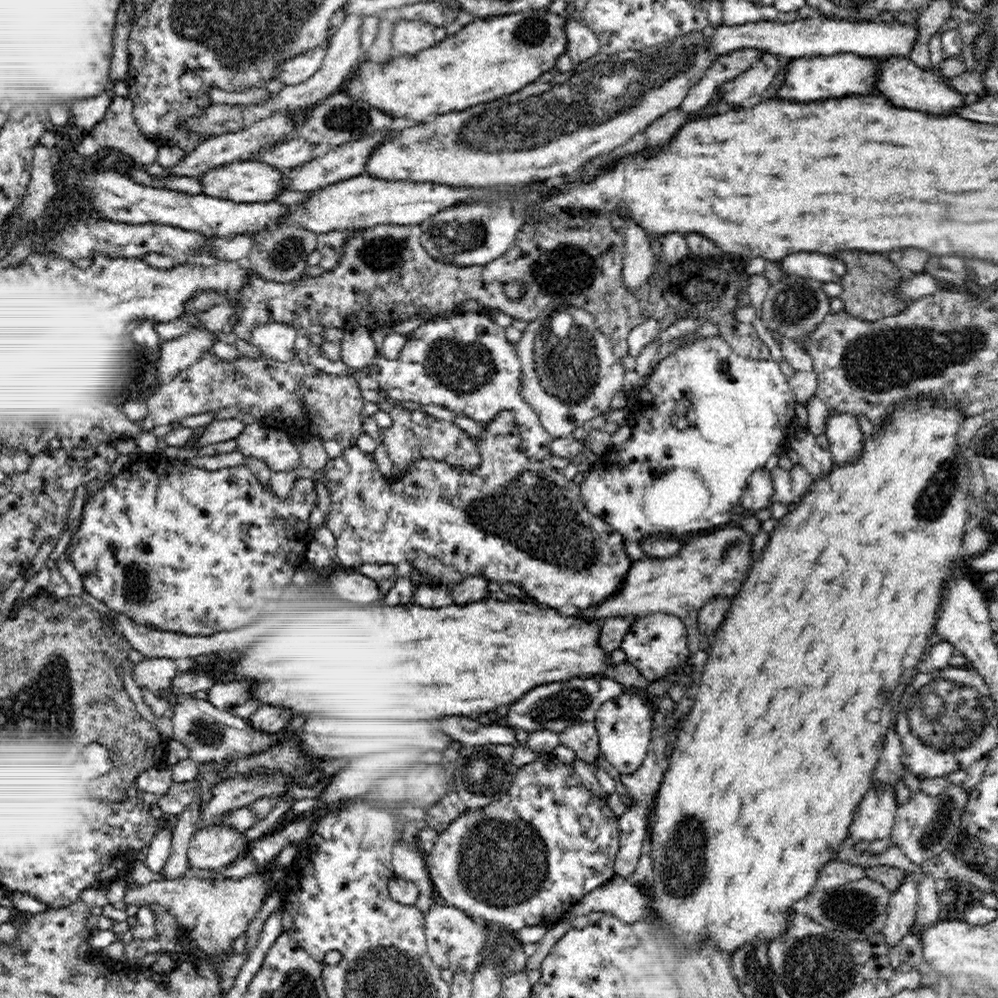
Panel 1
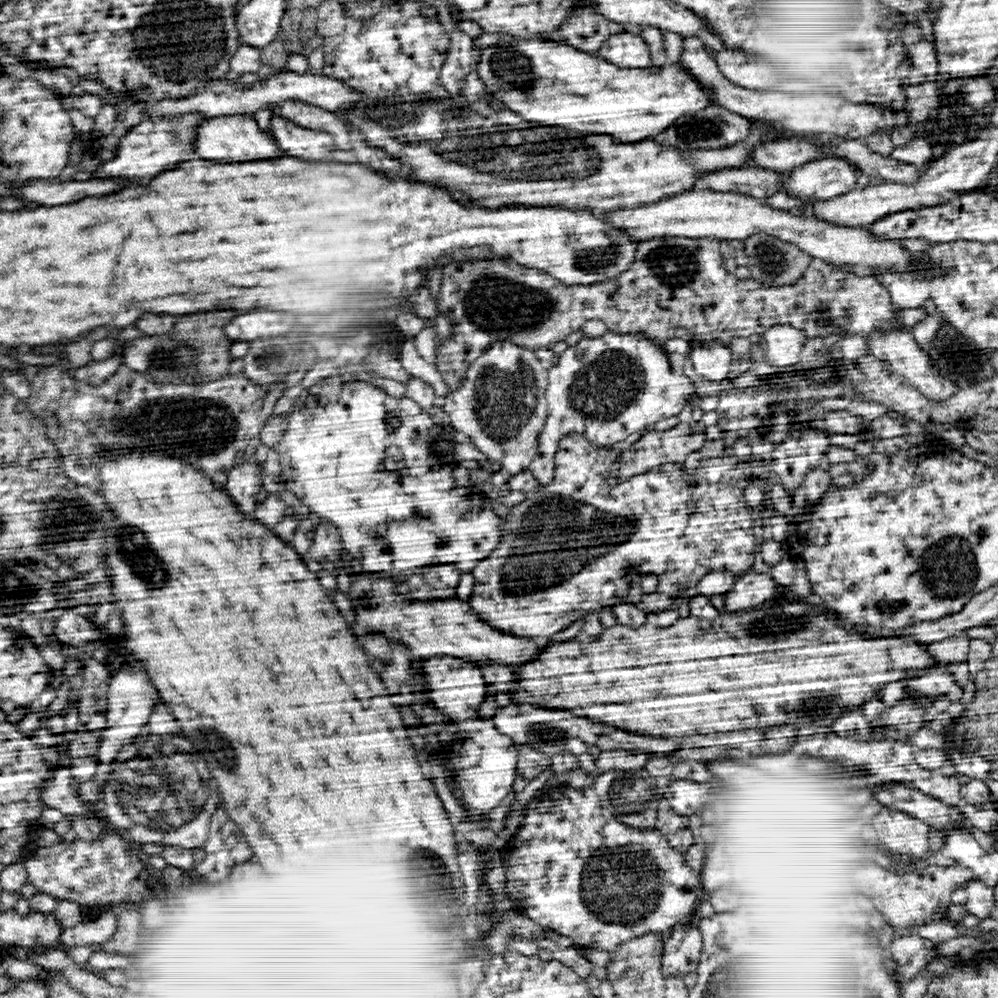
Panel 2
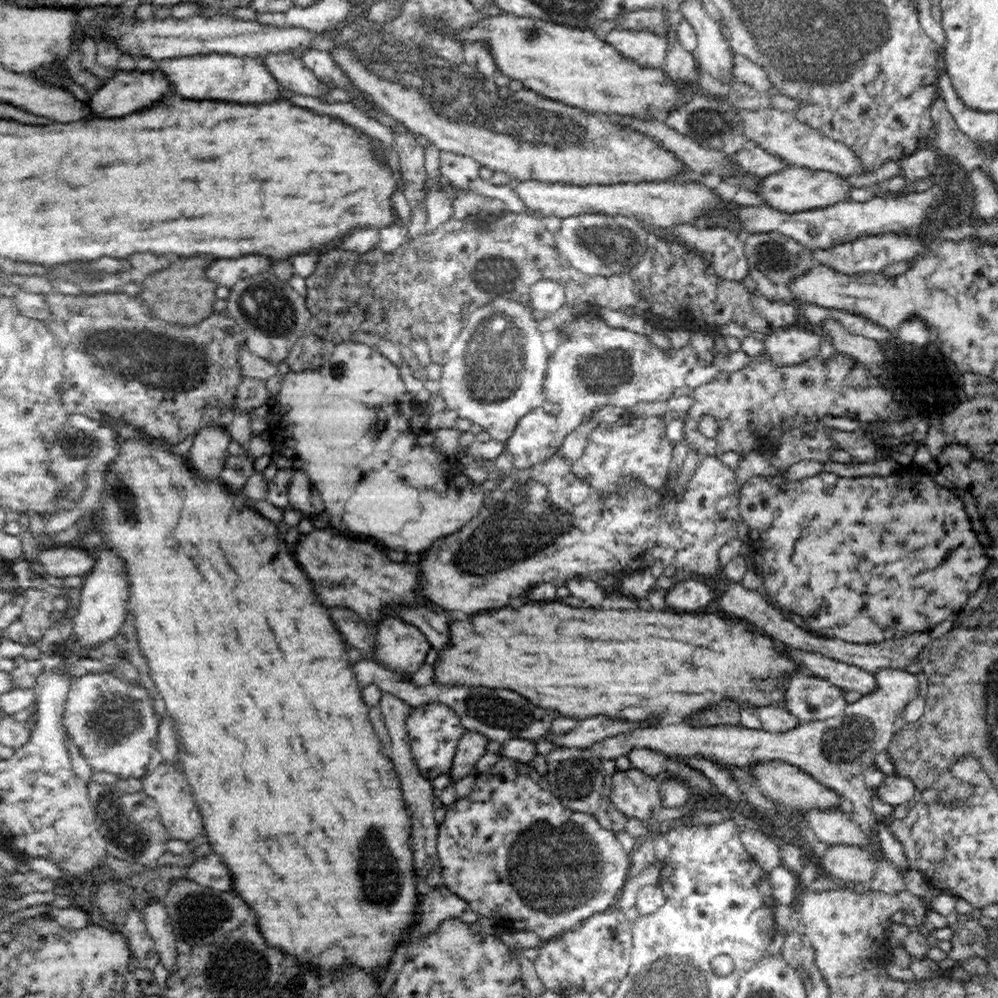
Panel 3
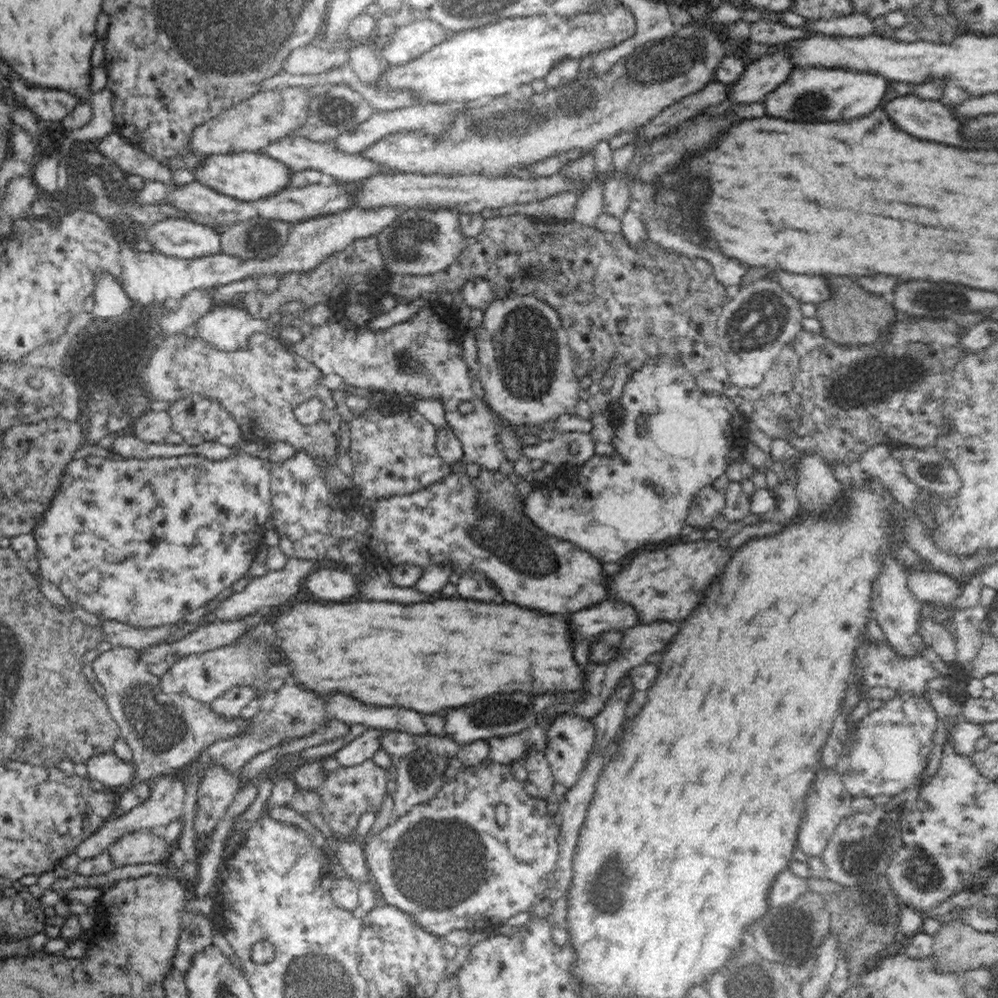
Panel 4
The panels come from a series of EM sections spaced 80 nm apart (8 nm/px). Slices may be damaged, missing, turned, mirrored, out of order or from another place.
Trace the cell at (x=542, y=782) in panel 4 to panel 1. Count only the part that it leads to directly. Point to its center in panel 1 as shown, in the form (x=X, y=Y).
(x=583, y=737)

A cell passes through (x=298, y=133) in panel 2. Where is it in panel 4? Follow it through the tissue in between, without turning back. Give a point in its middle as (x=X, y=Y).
(x=761, y=78)

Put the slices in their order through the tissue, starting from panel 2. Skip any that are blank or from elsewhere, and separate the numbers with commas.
2, 1, 3, 4

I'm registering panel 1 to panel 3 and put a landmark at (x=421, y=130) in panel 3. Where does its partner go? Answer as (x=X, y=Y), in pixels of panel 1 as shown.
(x=643, y=127)

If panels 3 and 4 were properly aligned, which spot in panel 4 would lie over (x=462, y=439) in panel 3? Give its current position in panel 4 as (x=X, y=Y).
(x=553, y=441)

